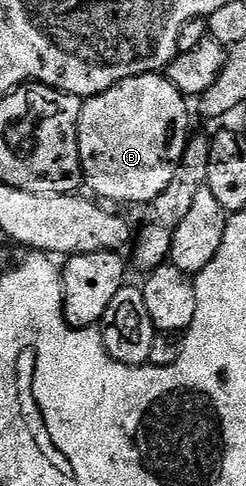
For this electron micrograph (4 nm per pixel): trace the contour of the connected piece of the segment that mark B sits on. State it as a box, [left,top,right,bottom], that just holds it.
[78,74,188,206]

